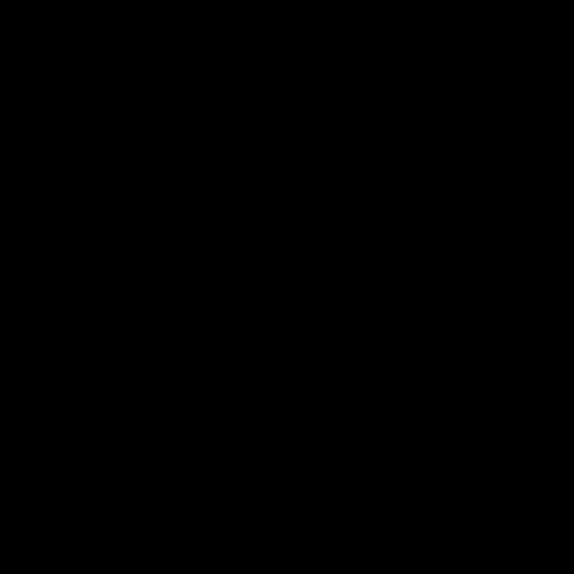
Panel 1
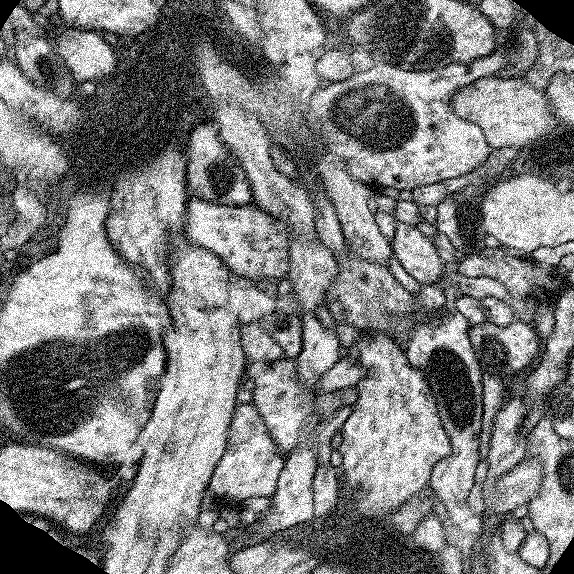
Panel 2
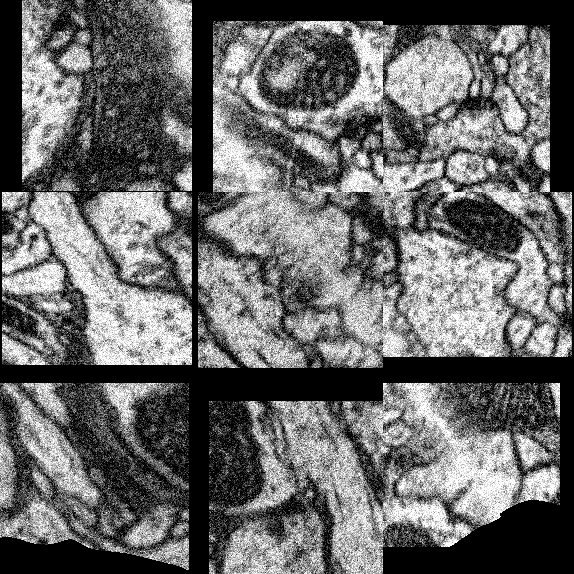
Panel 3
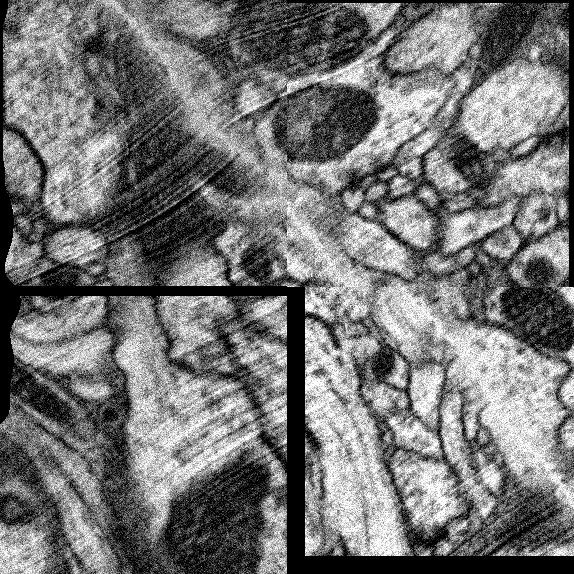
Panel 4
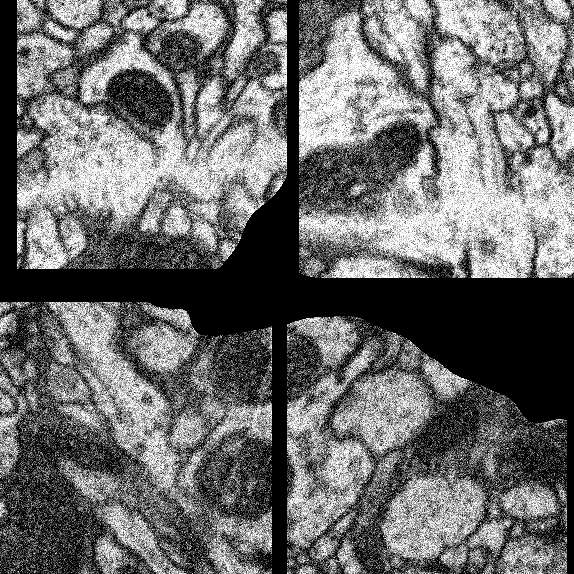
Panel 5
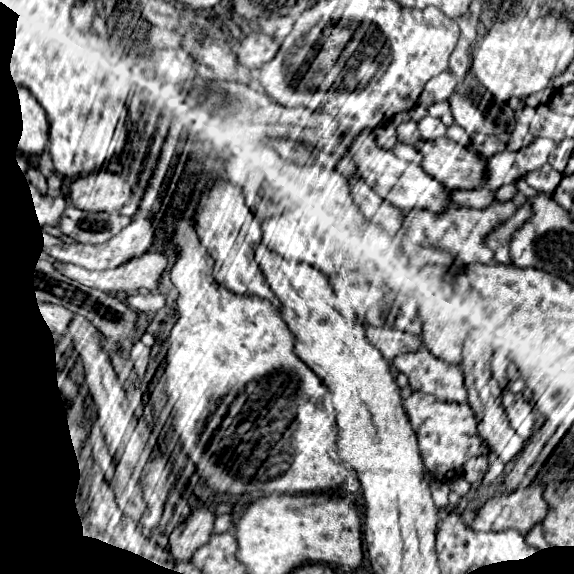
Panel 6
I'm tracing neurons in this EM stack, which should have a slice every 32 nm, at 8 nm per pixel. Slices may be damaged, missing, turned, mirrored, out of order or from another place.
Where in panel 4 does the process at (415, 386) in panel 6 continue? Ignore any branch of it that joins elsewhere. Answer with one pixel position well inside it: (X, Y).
(408, 432)

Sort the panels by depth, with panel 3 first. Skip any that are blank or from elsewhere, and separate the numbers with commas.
3, 4, 6, 2, 5

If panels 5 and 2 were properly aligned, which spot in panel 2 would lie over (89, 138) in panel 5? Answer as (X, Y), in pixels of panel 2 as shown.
(400, 398)

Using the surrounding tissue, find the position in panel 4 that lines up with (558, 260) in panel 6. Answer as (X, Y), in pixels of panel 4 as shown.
(524, 319)

